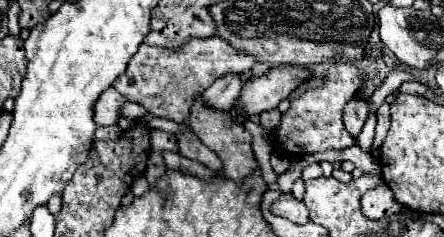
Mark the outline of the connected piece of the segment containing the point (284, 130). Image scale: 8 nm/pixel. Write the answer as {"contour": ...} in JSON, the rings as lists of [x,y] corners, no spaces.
{"contour":[[[336,63],[330,67],[324,85],[308,89],[302,97],[292,101],[292,107],[282,115],[282,123],[276,129],[276,139],[286,155],[320,153],[320,151],[340,151],[356,145],[356,139],[344,129],[342,109],[362,87],[362,71],[352,63]]]}

